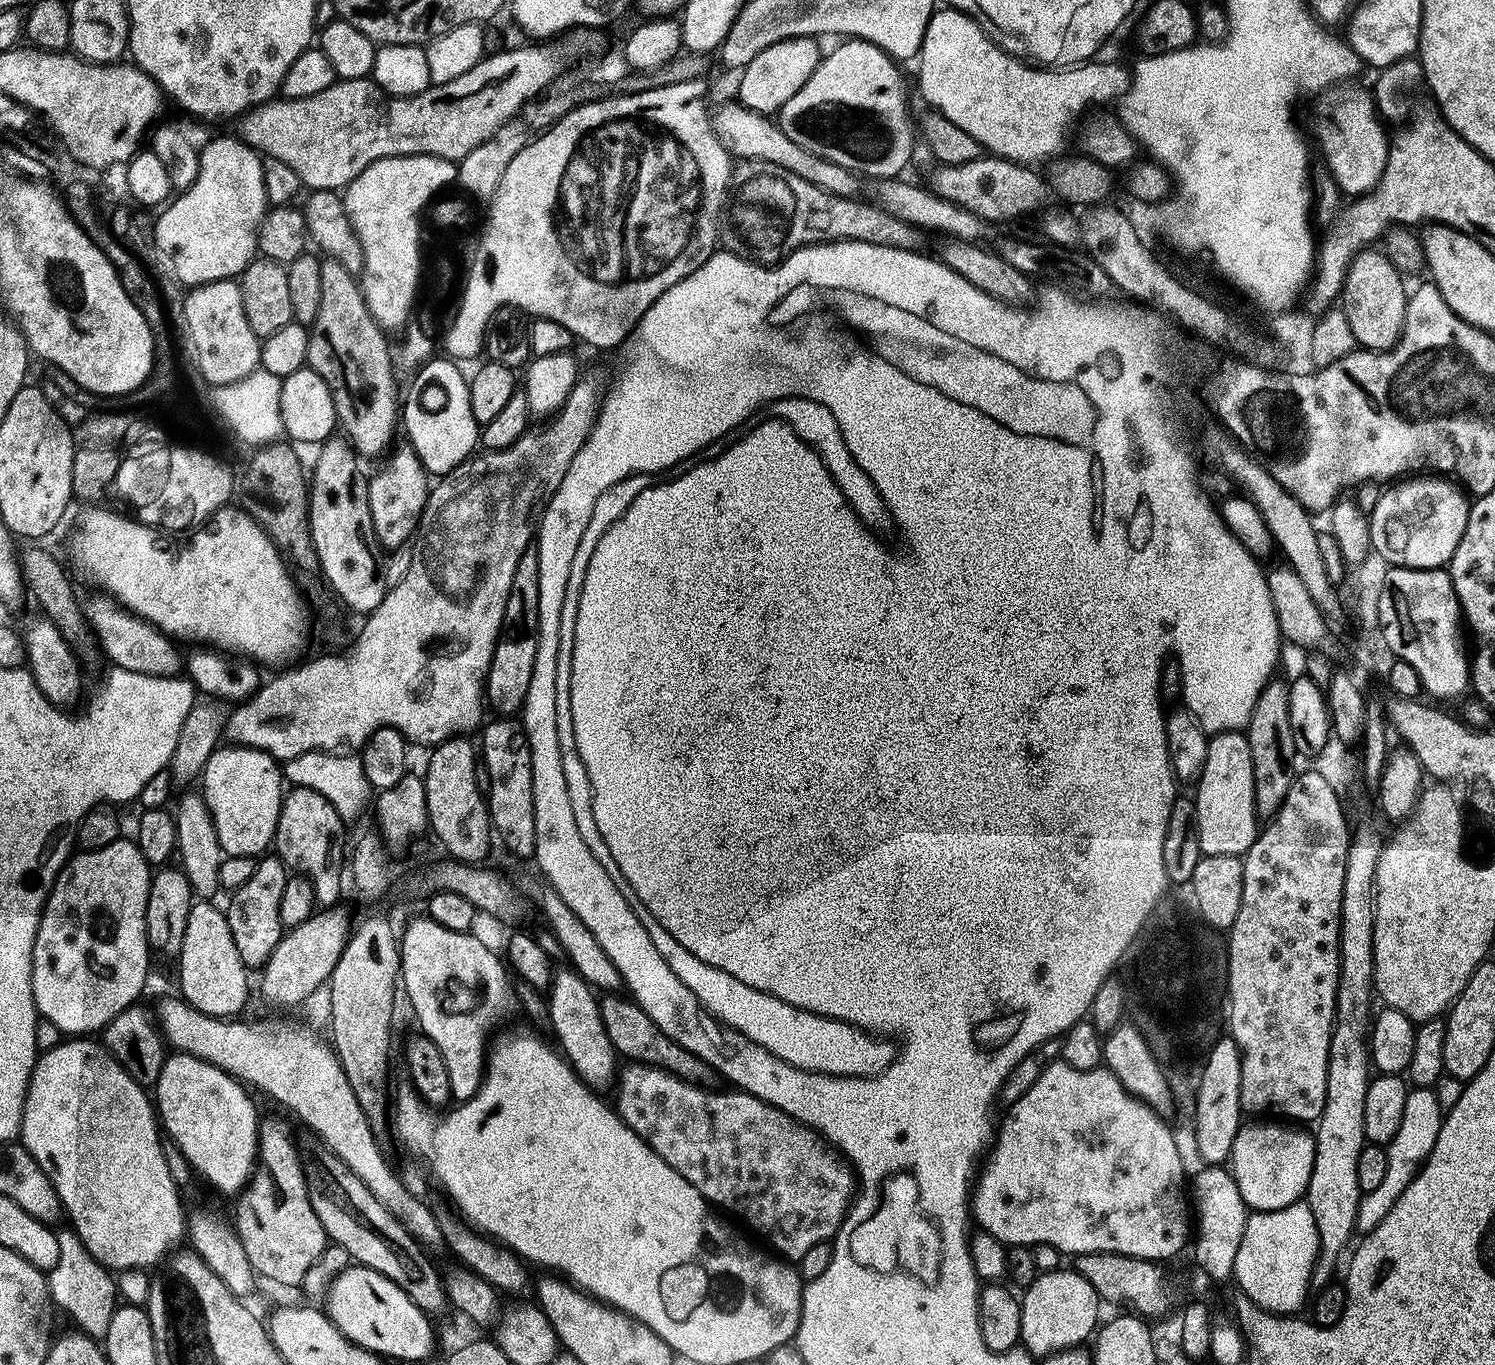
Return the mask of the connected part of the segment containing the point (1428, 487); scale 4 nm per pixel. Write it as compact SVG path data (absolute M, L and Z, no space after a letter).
M1420 476L1399 481L1374 506L1368 514L1369 543L1376 551L1395 567L1432 569L1445 567L1452 559L1454 550L1465 532L1468 521L1469 499L1465 493L1451 481L1434 476Z

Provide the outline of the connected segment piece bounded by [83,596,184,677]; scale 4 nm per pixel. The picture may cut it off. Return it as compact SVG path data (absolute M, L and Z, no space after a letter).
M97 596L83 605L83 612L92 632L94 633L103 655L112 660L115 667L130 670L131 673L148 674L150 677L180 676L184 670L183 657L179 656L175 646L177 645L152 624L146 622L140 616L134 615L128 609L119 607L117 602L104 596Z

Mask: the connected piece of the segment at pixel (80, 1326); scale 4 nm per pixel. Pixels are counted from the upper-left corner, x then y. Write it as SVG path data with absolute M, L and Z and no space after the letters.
M59 1229L58 1262L49 1269L48 1292L53 1305L62 1308L77 1323L77 1329L95 1340L102 1340L110 1326L110 1318L118 1304L118 1293L113 1275L86 1250L85 1244L73 1229Z

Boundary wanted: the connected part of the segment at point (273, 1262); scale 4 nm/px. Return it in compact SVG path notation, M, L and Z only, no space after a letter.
M268 1123L258 1134L257 1166L237 1197L234 1231L257 1275L288 1288L303 1283L307 1270L330 1242L309 1200L308 1185L289 1132L278 1124Z

